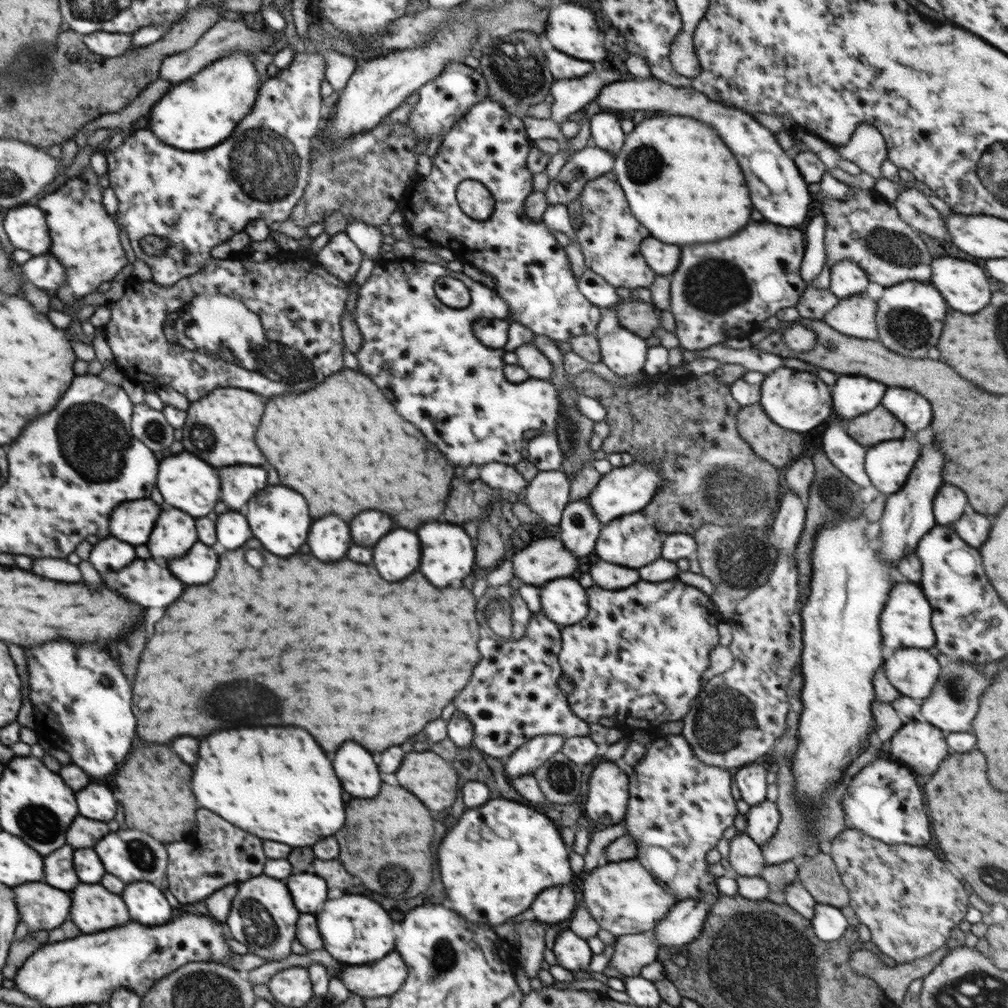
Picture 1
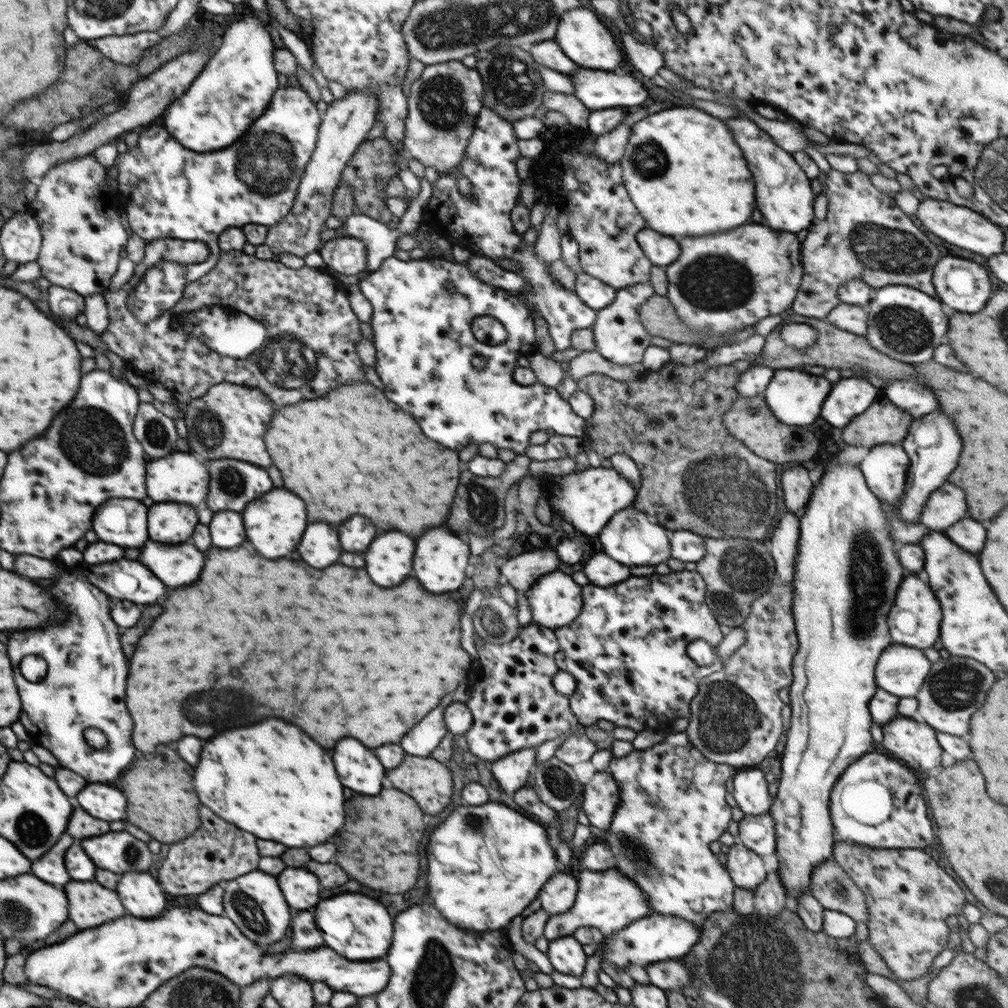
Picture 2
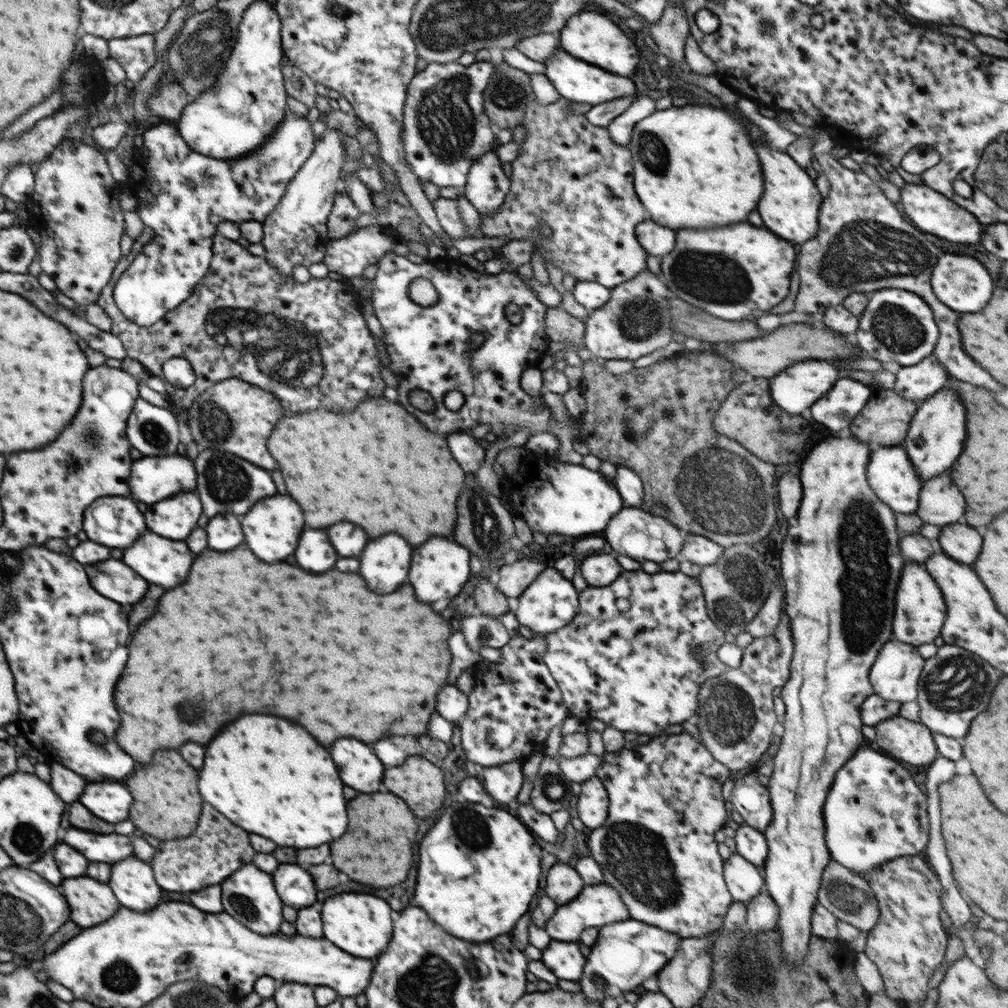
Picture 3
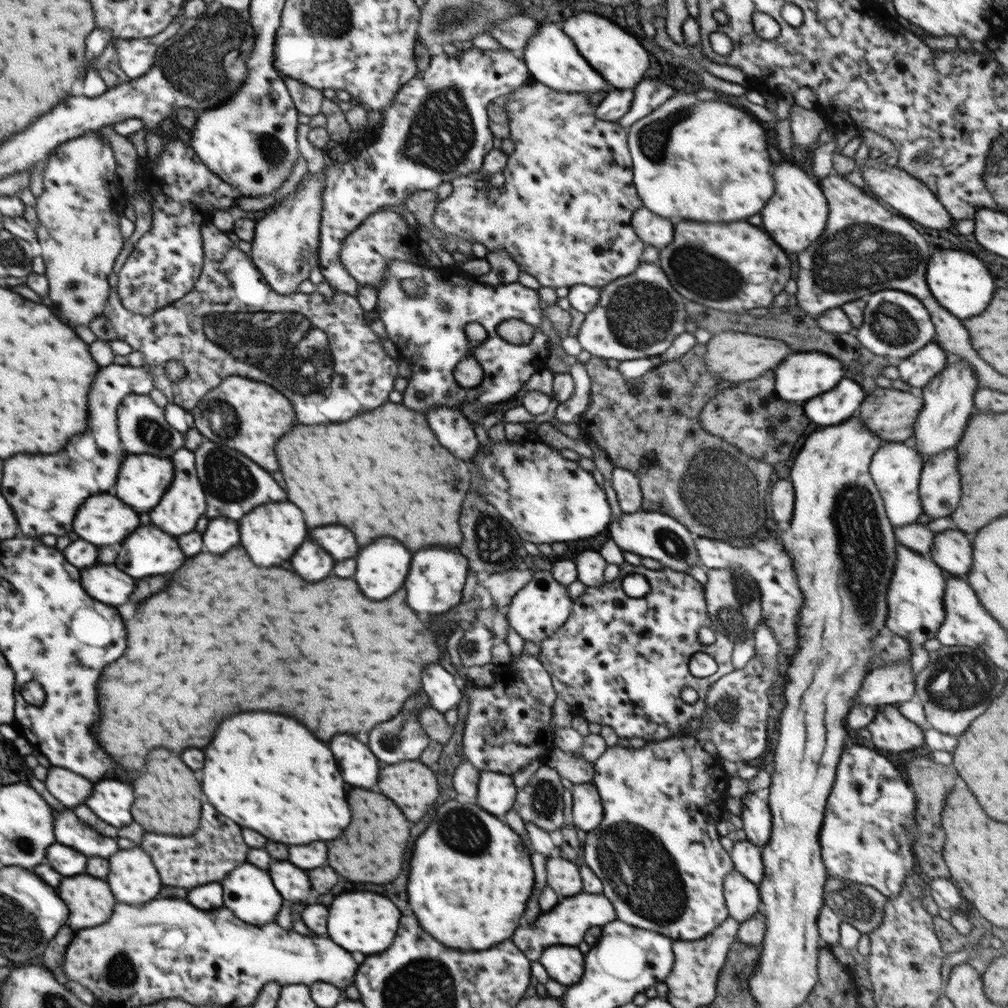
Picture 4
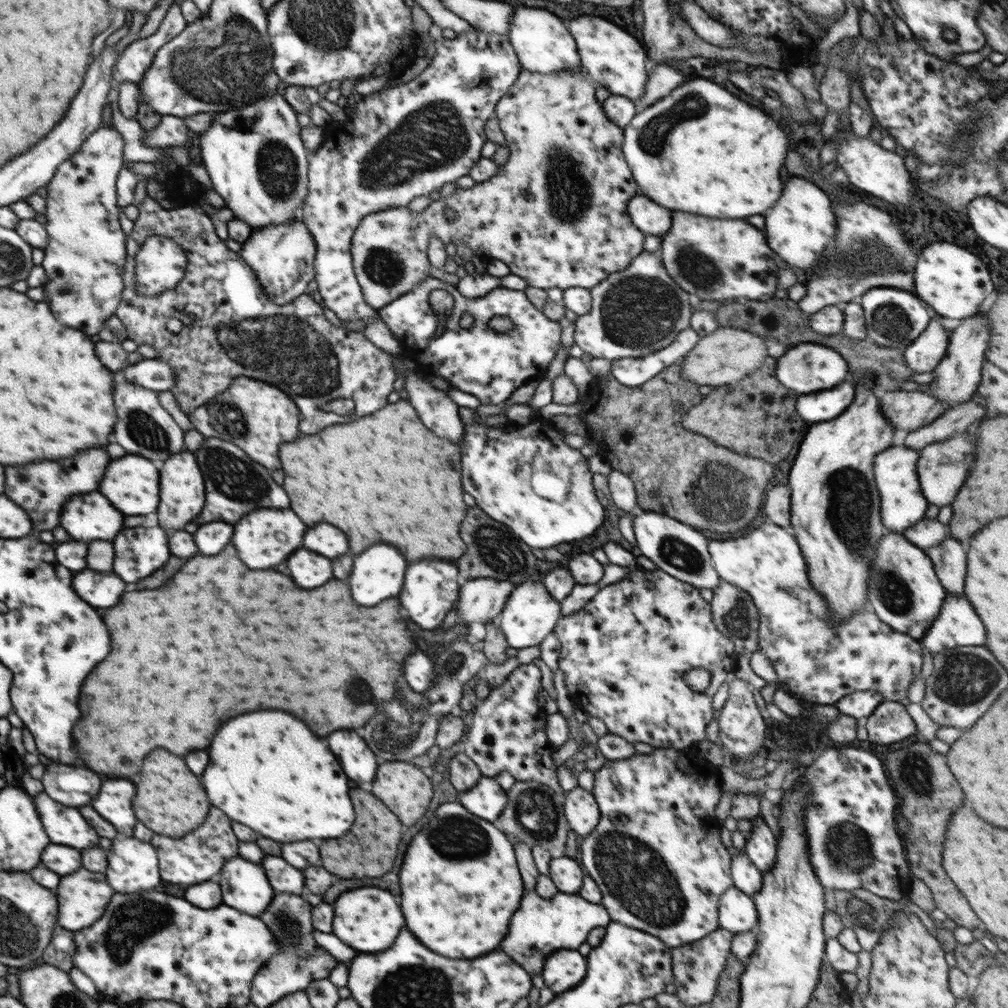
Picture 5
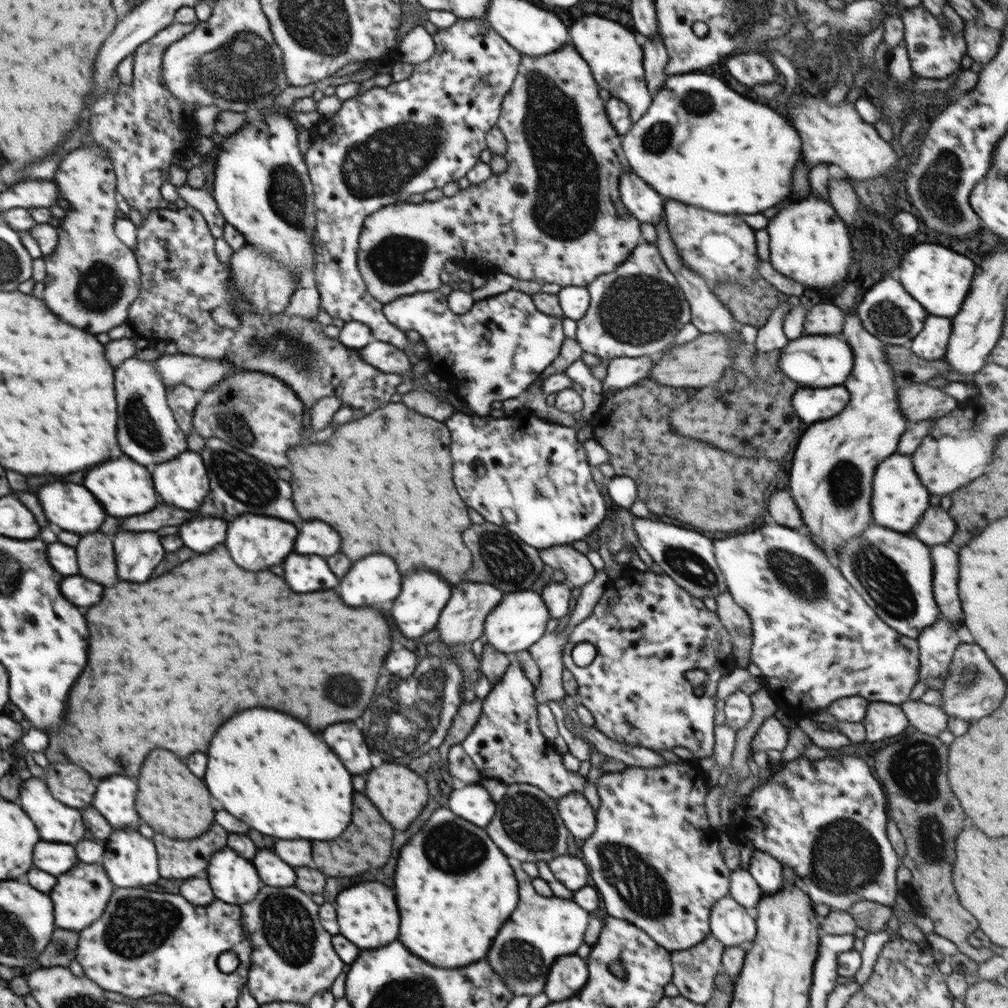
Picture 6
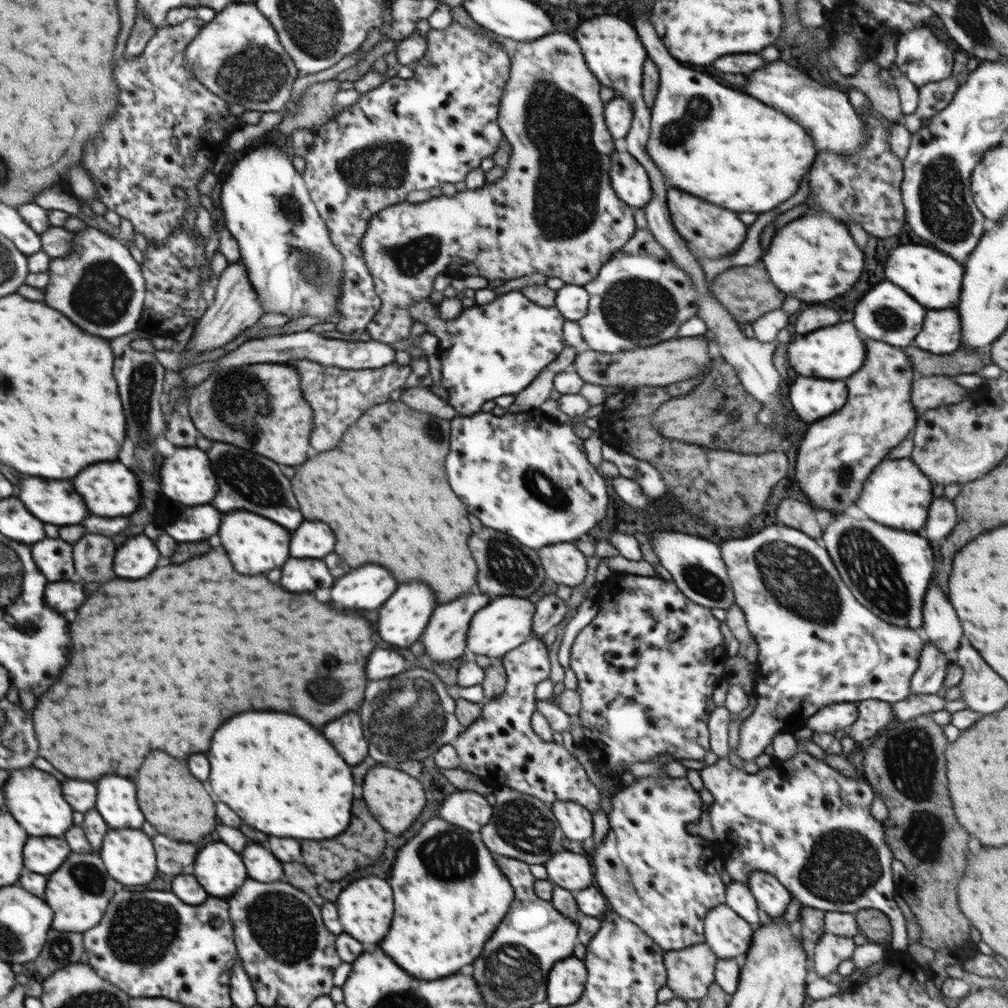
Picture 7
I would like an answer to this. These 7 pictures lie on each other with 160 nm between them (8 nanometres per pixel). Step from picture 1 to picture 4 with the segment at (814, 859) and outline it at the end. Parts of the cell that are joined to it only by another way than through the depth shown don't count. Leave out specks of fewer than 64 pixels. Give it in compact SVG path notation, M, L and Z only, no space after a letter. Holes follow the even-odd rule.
M828 876L824 887L825 905L862 934L870 934L885 916L887 896L873 886Z

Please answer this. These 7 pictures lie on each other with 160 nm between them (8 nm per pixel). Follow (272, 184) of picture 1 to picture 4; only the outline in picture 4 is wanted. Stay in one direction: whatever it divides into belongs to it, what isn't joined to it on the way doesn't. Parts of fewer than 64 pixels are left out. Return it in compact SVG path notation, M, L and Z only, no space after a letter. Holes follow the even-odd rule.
M174 138L164 139L163 146L154 168L148 172L145 162L139 177L154 198L151 229L138 239L118 273L117 293L122 306L142 316L163 310L194 289L205 259L201 226L210 224L212 212L228 211L241 197L234 186L212 173L191 145Z

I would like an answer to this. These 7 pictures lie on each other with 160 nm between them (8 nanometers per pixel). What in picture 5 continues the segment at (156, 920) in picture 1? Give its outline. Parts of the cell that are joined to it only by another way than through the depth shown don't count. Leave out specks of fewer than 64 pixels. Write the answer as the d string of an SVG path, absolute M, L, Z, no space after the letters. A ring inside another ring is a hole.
M136 838L114 840L108 852L108 884L114 892L140 892L156 888L160 880L158 858L148 842Z

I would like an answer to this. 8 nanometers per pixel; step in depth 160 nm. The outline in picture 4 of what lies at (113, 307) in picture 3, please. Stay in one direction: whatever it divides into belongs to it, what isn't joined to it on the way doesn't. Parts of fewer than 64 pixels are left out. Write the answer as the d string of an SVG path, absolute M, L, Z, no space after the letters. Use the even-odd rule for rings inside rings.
M140 178L135 182L135 185L136 190L134 191L136 191L136 193L131 199L136 212L135 229L132 235L128 239L124 240L123 249L117 256L112 272L109 274L108 282L110 283L110 293L108 293L103 315L107 316L111 320L113 327L116 329L118 339L129 344L134 352L142 352L144 359L143 367L148 372L151 372L153 381L155 382L155 388L161 390L166 395L168 402L178 404L178 406L191 411L209 390L216 388L216 386L218 386L226 377L231 376L252 378L252 380L256 380L256 382L266 382L268 386L274 386L276 390L280 390L280 394L284 394L284 396L292 402L292 406L294 406L294 410L296 410L296 420L298 420L300 424L320 424L320 422L322 422L322 424L324 424L324 422L328 424L328 422L344 422L344 420L348 420L348 418L352 418L352 416L356 416L356 414L360 414L360 412L366 412L366 410L378 408L378 406L382 406L384 402L388 401L390 392L394 390L394 379L398 377L396 360L386 353L384 347L382 347L380 343L380 338L376 333L374 333L374 331L372 331L372 328L364 320L365 311L360 307L360 303L358 303L357 298L354 298L354 296L348 296L348 294L344 294L344 292L334 292L332 300L330 300L330 302L326 302L326 300L324 300L324 296L317 291L313 294L302 294L301 292L296 292L296 294L288 294L288 296L276 294L276 292L270 288L268 281L263 277L260 270L255 267L250 254L244 253L242 250L238 249L236 244L232 242L232 240L228 239L227 234L218 230L218 228L212 224L206 223L201 226L205 259L202 272L200 273L200 278L195 282L194 289L186 293L182 298L180 298L180 300L176 300L172 304L165 306L163 310L161 309L160 311L153 312L151 316L142 316L141 314L134 314L133 312L126 310L126 308L122 306L120 297L117 293L118 273L126 262L128 255L133 252L138 239L142 238L142 236L151 229L152 225L151 205L144 201L140 196L140 191L146 191L146 187L144 187L144 183L142 183ZM169 360L180 361L185 366L186 374L182 380L174 382L167 377L167 372L165 371L165 366L163 364Z

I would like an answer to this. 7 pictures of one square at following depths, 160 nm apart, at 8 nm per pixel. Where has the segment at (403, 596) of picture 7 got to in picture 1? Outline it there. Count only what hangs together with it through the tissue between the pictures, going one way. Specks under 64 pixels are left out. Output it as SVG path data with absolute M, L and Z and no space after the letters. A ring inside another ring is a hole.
M430 522L430 524L424 524L422 528L418 528L418 538L422 544L420 572L438 588L446 588L446 586L458 588L462 584L462 580L472 572L476 558L475 547L472 546L472 540L464 532L464 528L454 526L454 524Z

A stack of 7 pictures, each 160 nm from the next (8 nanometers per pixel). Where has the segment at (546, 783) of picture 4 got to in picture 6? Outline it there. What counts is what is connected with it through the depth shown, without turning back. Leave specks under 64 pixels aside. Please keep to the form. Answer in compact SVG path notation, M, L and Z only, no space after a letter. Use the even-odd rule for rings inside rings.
M509 784L503 799L496 802L496 812L491 818L490 824L485 828L488 836L500 847L507 856L515 858L520 862L536 862L537 860L549 861L557 856L567 854L568 834L570 831L560 818L557 799L550 798L546 791L540 790L531 784Z

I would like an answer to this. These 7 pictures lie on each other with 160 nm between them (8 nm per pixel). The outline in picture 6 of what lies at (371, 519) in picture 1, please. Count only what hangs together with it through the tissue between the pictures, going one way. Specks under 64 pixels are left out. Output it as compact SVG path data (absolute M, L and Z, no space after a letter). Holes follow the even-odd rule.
M306 522L300 528L294 552L330 556L340 550L340 536L326 522Z

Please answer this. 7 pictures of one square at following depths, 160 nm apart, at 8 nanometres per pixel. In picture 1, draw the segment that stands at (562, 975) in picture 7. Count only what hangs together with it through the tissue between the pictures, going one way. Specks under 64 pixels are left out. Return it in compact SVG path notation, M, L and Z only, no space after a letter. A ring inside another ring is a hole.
M570 929L562 931L555 938L553 946L557 964L570 971L587 971L592 958L592 951L586 939L580 938Z

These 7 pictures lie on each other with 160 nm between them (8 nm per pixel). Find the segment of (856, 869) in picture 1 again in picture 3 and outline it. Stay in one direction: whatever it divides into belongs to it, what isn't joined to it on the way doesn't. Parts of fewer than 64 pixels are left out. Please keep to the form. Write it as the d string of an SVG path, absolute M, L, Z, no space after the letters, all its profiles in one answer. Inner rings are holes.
M914 855L907 857L898 857L884 864L881 864L879 867L872 868L871 871L866 871L861 874L863 880L868 883L868 886L873 890L873 893L876 895L878 906L880 909L880 918L878 919L877 925L870 929L866 933L867 941L865 947L865 955L875 964L880 974L880 982L885 984L885 994L890 997L894 1002L914 1002L916 1000L924 1001L926 998L926 992L930 989L928 987L928 980L932 976L934 970L936 970L939 965L943 962L947 951L947 944L949 943L952 936L946 933L942 922L940 921L940 912L943 910L943 902L941 901L941 896L943 896L944 887L940 882L940 879L937 877L937 874L931 868L931 865L926 861L924 855Z

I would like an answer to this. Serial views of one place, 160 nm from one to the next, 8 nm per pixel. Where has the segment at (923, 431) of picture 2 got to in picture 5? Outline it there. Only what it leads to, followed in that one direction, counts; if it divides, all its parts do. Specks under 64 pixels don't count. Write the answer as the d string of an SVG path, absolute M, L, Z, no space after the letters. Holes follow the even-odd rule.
M984 314L964 320L949 338L946 354L933 370L934 379L929 382L929 394L949 407L958 406L970 400L981 381L984 352L988 348L988 320Z

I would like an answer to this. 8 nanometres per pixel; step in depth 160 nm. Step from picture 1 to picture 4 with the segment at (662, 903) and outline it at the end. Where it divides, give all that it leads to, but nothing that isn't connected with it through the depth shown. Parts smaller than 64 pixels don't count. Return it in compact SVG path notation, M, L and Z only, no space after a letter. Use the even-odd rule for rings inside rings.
M582 891L574 896L566 898L559 902L548 913L540 912L540 918L534 925L528 925L528 928L517 928L514 932L514 944L522 950L524 955L530 961L538 961L542 951L547 946L564 945L577 947L580 942L584 941L586 931L593 926L604 926L609 922L617 920L616 910L608 902L608 898L602 892L600 894L590 894Z

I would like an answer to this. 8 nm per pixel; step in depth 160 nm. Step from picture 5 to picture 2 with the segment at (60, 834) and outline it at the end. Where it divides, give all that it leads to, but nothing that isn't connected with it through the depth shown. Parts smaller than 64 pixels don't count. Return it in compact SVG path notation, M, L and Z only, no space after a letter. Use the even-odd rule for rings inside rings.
M108 832L82 840L82 848L98 868L116 874L148 872L154 858L146 842L134 838L128 832Z

